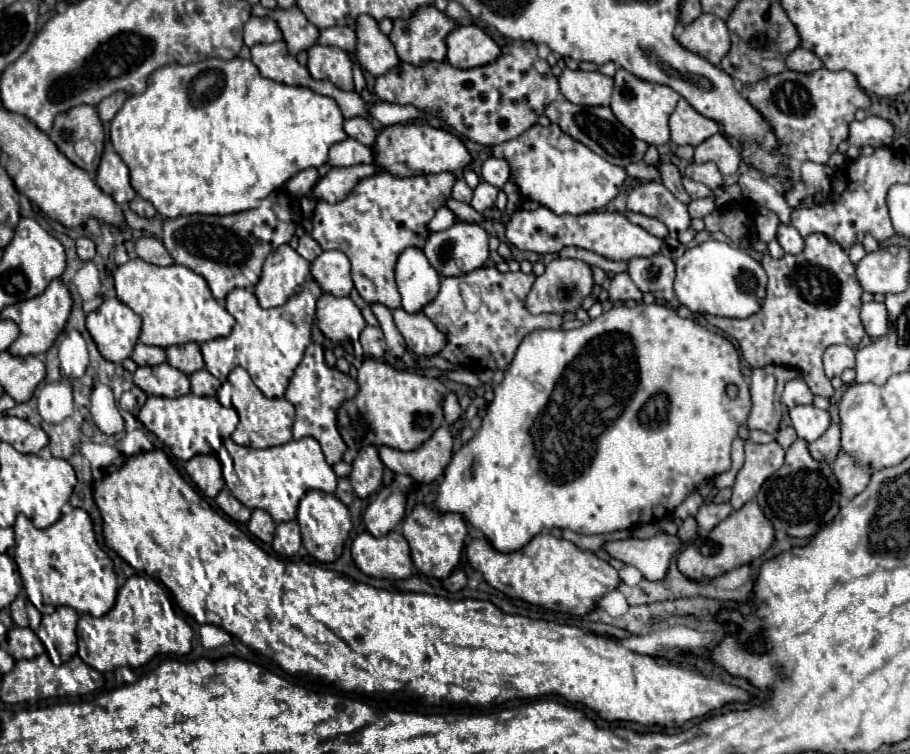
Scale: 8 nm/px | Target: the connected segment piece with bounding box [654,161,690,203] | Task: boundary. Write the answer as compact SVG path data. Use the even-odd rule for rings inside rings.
M656 161L654 167L662 173L662 183L670 189L670 193L674 193L674 197L678 197L682 203L688 203L690 197L684 191L680 169L674 163L668 163L668 161Z

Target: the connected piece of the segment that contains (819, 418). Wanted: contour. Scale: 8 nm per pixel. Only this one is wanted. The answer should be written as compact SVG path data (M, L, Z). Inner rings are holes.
M798 405L790 409L790 421L798 437L804 441L816 441L830 425L828 411L816 409L814 405Z

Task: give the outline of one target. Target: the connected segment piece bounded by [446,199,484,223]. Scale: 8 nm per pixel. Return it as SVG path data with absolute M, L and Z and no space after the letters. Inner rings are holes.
M448 199L446 201L446 207L450 207L452 211L454 211L454 215L458 217L458 219L462 219L462 221L474 221L474 223L480 223L484 217L478 213L478 211L474 211L468 203L460 203L460 201L454 201L454 199Z

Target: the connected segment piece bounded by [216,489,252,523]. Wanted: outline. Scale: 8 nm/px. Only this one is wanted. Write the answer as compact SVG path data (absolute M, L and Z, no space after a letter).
M222 489L222 491L218 493L216 503L218 503L218 507L220 507L230 519L234 519L234 521L238 521L238 523L248 523L250 515L252 515L252 511L250 511L248 507L244 507L228 489Z

